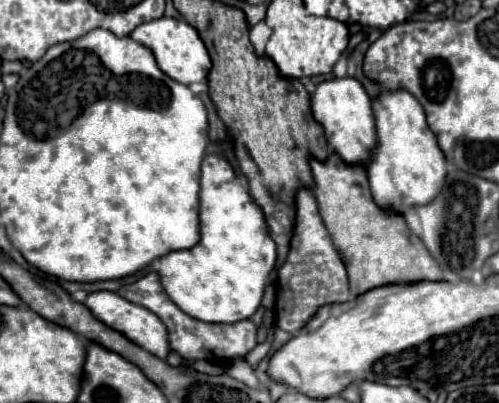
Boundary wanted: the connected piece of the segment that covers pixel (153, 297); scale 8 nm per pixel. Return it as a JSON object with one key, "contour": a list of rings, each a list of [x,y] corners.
{"contour":[[[148,273],[144,277],[140,277],[138,281],[124,285],[118,291],[120,297],[142,305],[146,309],[150,309],[152,313],[156,313],[162,323],[168,327],[168,341],[170,341],[170,349],[180,353],[186,361],[194,361],[194,359],[214,359],[216,363],[228,363],[232,357],[244,357],[250,349],[256,347],[256,325],[250,319],[244,321],[236,321],[236,323],[204,323],[198,321],[190,315],[186,315],[184,311],[180,311],[170,297],[166,295],[158,273]]]}

